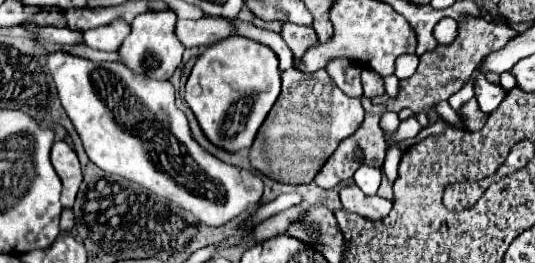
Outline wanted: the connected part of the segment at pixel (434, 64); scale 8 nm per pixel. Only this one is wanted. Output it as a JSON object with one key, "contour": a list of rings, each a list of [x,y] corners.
{"contour":[[[468,18],[468,20],[460,22],[458,38],[450,46],[438,46],[434,52],[424,54],[420,58],[420,66],[418,66],[416,74],[408,80],[400,80],[398,98],[386,102],[388,112],[400,112],[402,108],[424,110],[436,122],[438,116],[432,112],[434,104],[440,100],[446,100],[448,96],[458,92],[464,86],[464,82],[470,78],[474,68],[482,62],[482,58],[504,48],[506,42],[514,36],[518,36],[518,32],[514,28],[510,28],[508,24],[494,24],[484,18]]]}

